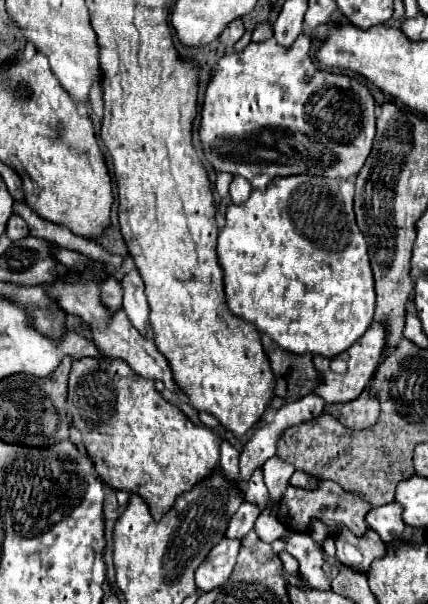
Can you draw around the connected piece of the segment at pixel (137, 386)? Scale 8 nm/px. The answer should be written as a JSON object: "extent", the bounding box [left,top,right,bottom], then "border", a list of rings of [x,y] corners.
{"extent":[67,356,219,520],"border":[[[91,356],[73,360],[67,398],[69,412],[73,414],[73,426],[81,430],[83,444],[99,478],[115,490],[121,488],[139,494],[149,504],[155,520],[159,520],[173,506],[181,492],[191,490],[195,482],[205,478],[205,474],[211,474],[219,464],[219,436],[203,426],[195,426],[179,408],[171,406],[157,392],[153,380],[135,374],[125,360],[97,360]]]}

